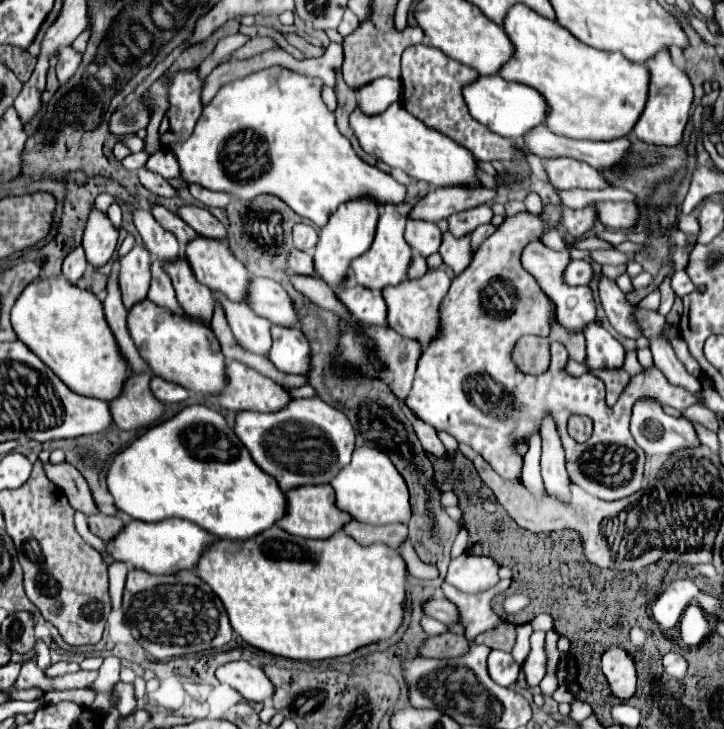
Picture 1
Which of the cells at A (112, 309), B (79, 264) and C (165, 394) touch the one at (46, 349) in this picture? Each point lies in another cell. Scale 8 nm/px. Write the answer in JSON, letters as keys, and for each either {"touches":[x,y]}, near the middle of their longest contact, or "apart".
{"A":{"touches":[115,337]},"B":{"touches":[67,280]},"C":"apart"}

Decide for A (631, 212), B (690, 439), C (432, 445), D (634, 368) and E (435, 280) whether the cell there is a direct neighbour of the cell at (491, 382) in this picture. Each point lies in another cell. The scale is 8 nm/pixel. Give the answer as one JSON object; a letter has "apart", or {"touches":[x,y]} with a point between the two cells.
{"A":{"touches":[597,212]},"B":{"touches":[631,432]},"C":{"touches":[427,423]},"D":{"touches":[639,374]},"E":{"touches":[440,314]}}

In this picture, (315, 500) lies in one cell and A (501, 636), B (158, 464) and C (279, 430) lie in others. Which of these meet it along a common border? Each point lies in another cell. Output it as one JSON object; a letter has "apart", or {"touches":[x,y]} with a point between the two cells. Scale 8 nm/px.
{"A":"apart","B":{"touches":[287,509]},"C":{"touches":[306,485]}}

